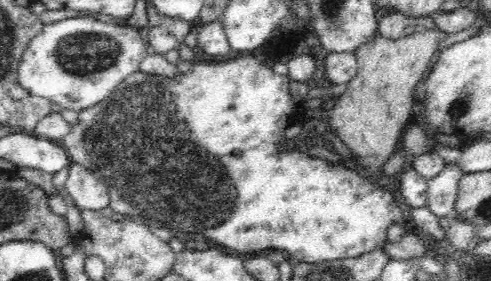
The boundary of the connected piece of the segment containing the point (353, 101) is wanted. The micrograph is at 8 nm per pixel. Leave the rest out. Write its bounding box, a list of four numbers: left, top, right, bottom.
[329,27,447,178]

